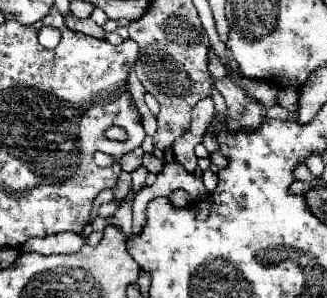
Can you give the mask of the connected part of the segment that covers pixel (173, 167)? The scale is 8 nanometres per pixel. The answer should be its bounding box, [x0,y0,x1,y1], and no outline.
[132,162,206,234]

